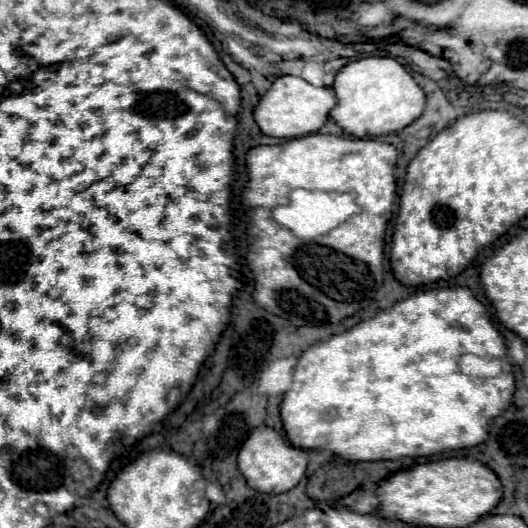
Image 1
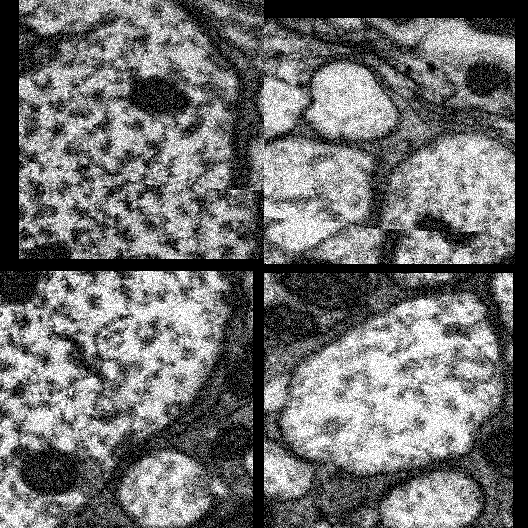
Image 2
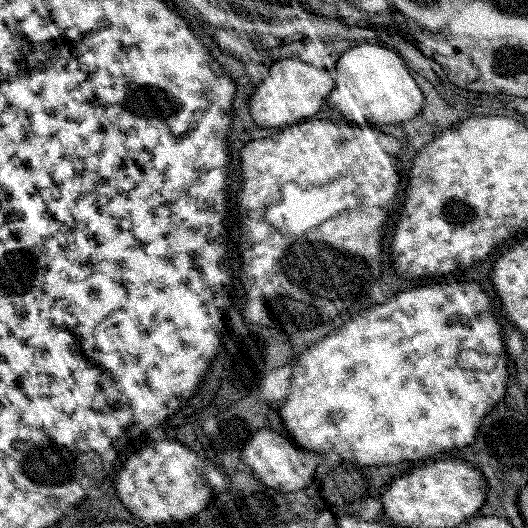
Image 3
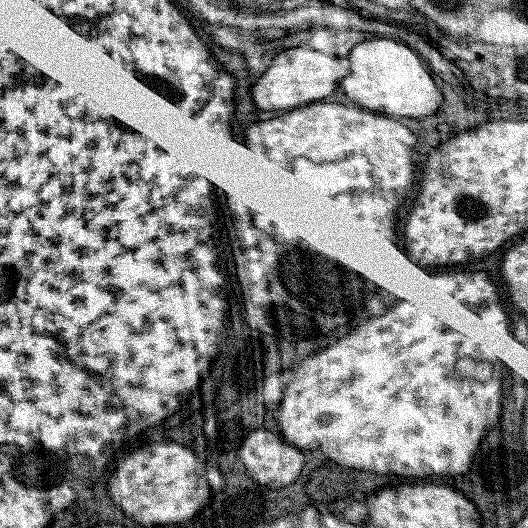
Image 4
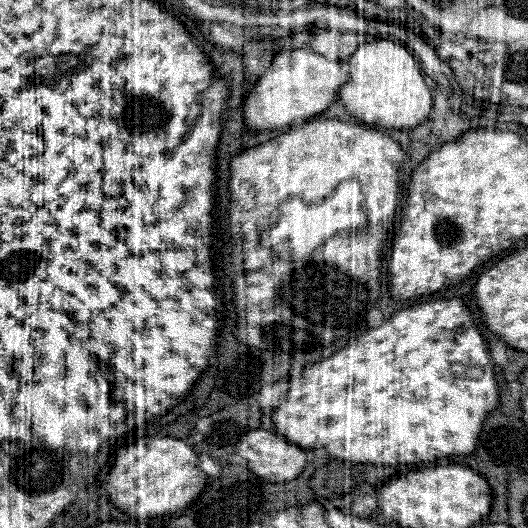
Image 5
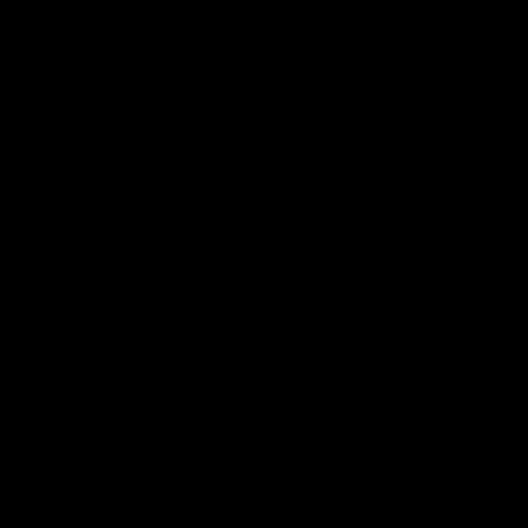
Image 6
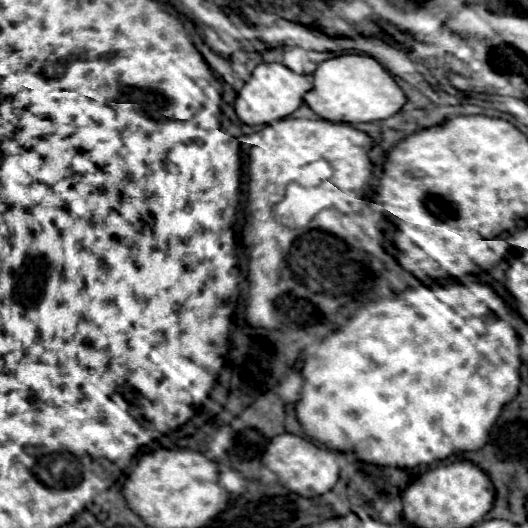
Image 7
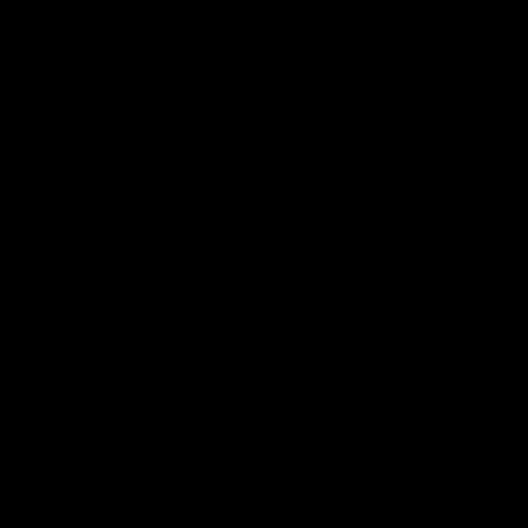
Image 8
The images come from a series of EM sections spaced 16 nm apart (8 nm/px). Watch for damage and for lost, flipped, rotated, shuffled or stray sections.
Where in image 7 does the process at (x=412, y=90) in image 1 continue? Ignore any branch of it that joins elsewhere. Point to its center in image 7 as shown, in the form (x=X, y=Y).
(x=350, y=90)

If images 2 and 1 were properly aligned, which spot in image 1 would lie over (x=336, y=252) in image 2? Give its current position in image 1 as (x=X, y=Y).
(x=344, y=240)

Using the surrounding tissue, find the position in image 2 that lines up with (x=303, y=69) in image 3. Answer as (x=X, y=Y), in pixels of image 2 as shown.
(x=278, y=86)

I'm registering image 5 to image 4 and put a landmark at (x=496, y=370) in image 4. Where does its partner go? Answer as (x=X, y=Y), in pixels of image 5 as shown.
(x=488, y=370)

